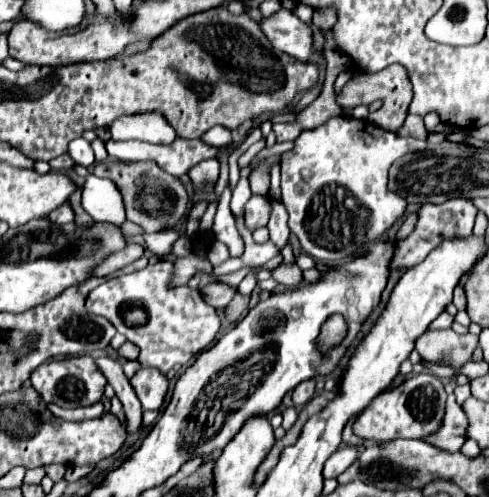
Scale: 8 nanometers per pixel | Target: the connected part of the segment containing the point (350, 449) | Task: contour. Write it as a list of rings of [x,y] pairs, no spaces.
[[[342,446],[338,452],[334,452],[326,464],[324,464],[324,478],[338,478],[358,456],[358,448],[354,446]]]

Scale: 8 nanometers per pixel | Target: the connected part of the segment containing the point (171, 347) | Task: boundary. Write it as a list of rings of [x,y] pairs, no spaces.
[[[158,260],[156,264],[148,264],[144,270],[108,278],[90,292],[86,302],[92,314],[108,318],[120,334],[140,348],[140,366],[158,368],[162,374],[168,374],[176,364],[186,366],[216,338],[220,328],[216,310],[204,302],[200,292],[188,286],[168,288],[172,270],[172,262]]]

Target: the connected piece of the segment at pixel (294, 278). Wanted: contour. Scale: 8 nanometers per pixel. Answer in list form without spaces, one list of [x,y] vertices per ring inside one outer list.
[[[280,264],[272,270],[272,278],[282,284],[282,286],[300,286],[302,280],[302,270],[296,264]]]

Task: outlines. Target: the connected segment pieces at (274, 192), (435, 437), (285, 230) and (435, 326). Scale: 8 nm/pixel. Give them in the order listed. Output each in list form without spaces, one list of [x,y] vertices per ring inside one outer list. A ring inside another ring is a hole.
[[[274,162],[272,166],[272,184],[270,184],[270,196],[274,196],[274,200],[280,200],[280,164]]]
[[[450,394],[448,402],[446,402],[446,418],[444,418],[440,430],[424,440],[434,444],[436,448],[442,448],[448,452],[458,452],[462,448],[462,444],[466,442],[466,428],[468,428],[468,418],[466,418],[462,406],[456,402],[454,394]]]
[[[272,202],[272,216],[268,222],[268,230],[270,230],[270,242],[274,242],[278,250],[286,246],[288,236],[290,236],[290,228],[286,222],[288,222],[288,214],[286,214],[284,204]]]
[[[447,311],[442,312],[434,322],[430,324],[428,327],[429,330],[443,330],[450,328],[452,326],[452,323],[454,321],[454,318],[452,315],[450,315]]]

